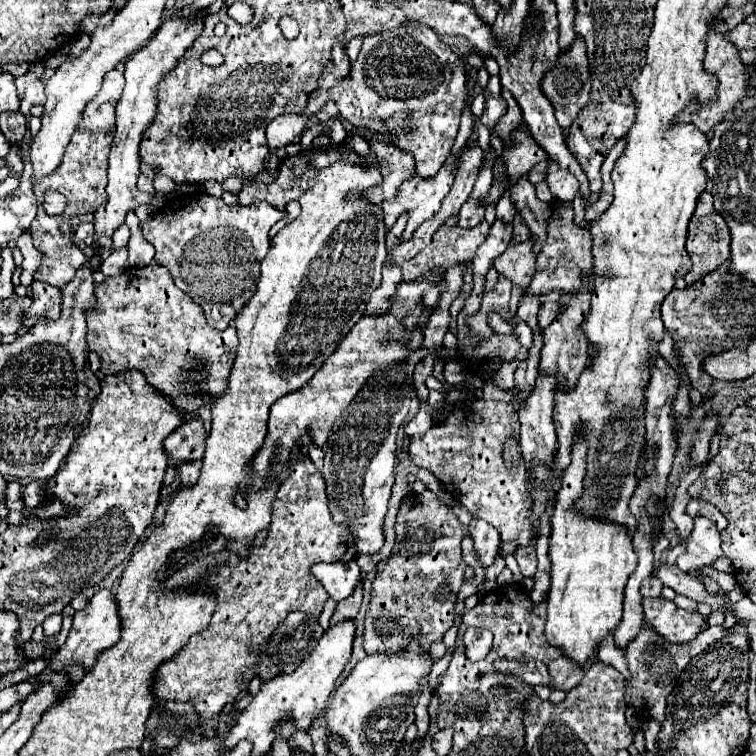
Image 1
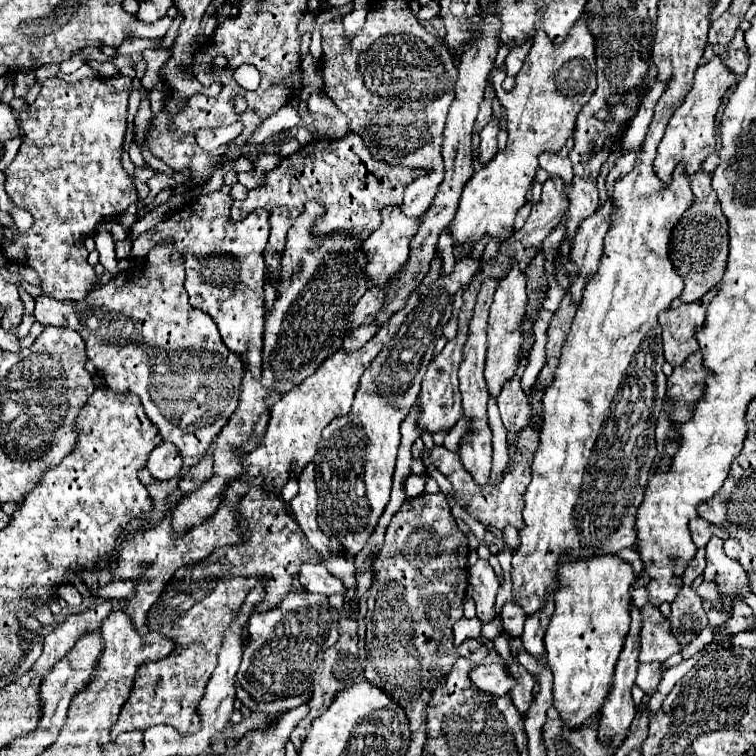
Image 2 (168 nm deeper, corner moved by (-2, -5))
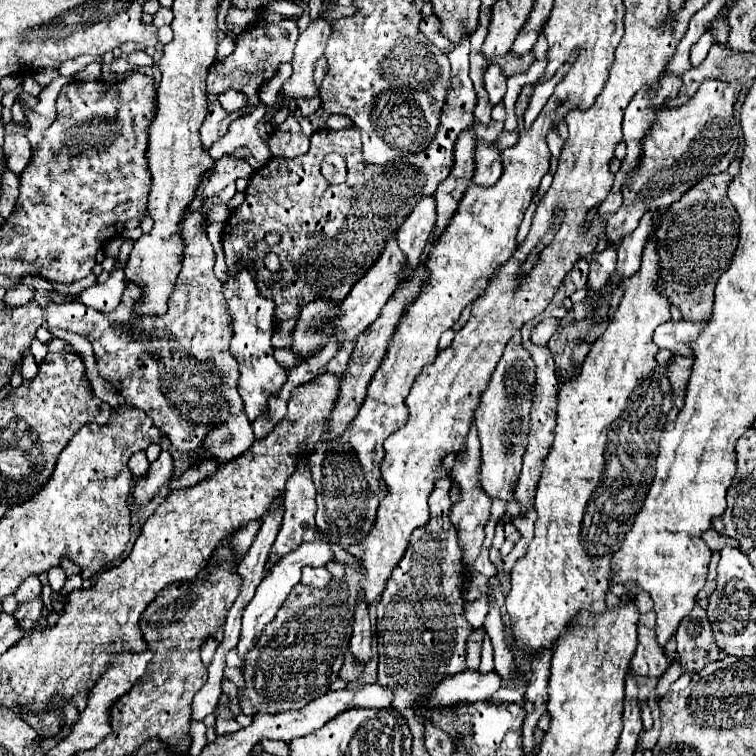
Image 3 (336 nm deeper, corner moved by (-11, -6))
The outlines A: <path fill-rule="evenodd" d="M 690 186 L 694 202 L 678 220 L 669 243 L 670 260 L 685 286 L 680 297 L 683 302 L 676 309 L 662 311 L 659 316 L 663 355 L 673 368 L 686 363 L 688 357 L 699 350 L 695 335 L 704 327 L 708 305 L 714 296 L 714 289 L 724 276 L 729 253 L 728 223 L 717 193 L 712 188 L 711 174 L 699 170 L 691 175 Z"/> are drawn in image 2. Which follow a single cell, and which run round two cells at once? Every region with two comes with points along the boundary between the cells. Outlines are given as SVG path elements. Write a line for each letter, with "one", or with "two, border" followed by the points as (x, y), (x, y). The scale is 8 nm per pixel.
A: two, border (713, 290), (708, 290), (693, 301), (683, 302)

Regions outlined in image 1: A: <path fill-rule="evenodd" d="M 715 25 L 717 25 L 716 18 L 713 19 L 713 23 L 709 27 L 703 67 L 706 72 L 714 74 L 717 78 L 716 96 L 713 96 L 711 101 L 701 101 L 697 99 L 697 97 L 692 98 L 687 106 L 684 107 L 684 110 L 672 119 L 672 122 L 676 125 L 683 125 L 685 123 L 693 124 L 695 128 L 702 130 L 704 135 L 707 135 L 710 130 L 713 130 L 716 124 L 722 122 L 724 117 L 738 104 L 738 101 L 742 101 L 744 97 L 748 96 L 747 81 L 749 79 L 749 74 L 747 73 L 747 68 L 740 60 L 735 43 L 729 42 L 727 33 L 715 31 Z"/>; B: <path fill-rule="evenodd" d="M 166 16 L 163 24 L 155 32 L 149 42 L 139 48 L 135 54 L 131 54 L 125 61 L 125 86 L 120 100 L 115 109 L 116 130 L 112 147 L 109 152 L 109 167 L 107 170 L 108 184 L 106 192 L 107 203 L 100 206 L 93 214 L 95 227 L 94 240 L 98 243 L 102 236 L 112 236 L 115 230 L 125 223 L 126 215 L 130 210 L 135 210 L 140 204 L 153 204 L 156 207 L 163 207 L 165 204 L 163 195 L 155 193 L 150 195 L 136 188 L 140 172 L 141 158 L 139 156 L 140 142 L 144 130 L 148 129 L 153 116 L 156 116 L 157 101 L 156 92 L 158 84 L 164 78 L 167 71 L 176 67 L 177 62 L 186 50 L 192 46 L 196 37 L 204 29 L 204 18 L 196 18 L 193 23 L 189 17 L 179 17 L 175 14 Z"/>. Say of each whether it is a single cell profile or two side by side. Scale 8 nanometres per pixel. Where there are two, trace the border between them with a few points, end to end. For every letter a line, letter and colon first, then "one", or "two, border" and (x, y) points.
A: one
B: one

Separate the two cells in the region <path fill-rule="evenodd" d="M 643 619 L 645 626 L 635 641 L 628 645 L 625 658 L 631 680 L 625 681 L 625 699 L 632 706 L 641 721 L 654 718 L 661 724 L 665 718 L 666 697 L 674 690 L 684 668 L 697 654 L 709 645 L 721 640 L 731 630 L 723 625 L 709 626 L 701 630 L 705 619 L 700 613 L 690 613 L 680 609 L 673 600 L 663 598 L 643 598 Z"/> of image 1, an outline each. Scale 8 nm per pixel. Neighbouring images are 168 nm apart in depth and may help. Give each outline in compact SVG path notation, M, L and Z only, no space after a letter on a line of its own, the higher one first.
M661 595L643 598L642 607L645 625L673 645L691 641L702 631L705 619L700 613L680 609Z
M647 625L643 626L635 641L631 642L625 651L625 658L631 675L631 680L625 681L627 705L635 709L636 716L642 722L647 718L654 718L661 724L665 718L666 697L674 690L677 681L679 681L679 676L682 675L690 659L701 654L705 648L721 640L730 631L723 625L709 626L691 641L673 645L649 629Z

